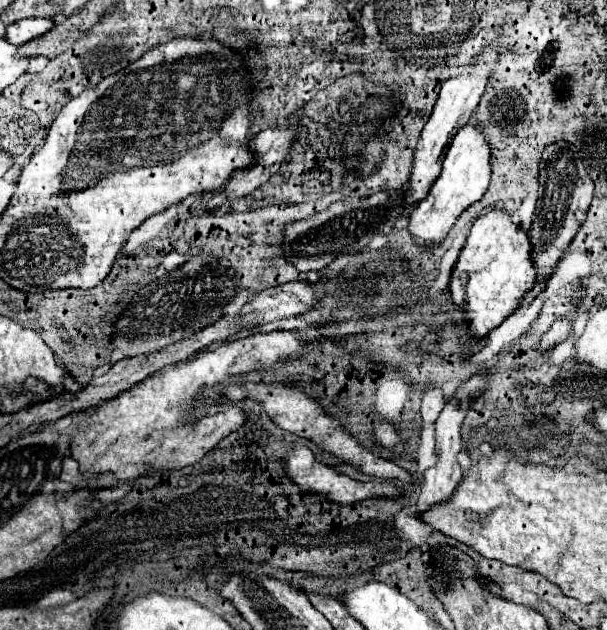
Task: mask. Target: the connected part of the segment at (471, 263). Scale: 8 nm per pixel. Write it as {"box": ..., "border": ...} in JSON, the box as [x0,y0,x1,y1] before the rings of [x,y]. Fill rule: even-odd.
{"box":[451,210,537,338],"border":[[[487,210],[473,224],[467,242],[459,254],[459,260],[451,274],[451,298],[463,310],[467,310],[467,320],[471,334],[481,338],[497,328],[507,316],[511,316],[525,298],[533,292],[537,284],[537,266],[531,258],[529,232],[513,224],[507,210]]]}

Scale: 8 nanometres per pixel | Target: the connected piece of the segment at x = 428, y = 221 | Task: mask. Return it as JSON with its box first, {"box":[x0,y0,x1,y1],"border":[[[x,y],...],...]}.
{"box":[409,116,491,248],"border":[[[473,116],[465,126],[459,128],[459,132],[453,138],[453,142],[447,150],[447,156],[443,160],[443,172],[433,182],[427,198],[421,200],[417,210],[411,214],[409,230],[411,230],[415,242],[419,246],[427,246],[427,248],[437,246],[447,236],[447,232],[451,230],[457,216],[467,206],[481,200],[481,196],[485,194],[485,190],[489,186],[489,178],[491,178],[489,154],[491,154],[489,140],[487,140],[481,124]]]}

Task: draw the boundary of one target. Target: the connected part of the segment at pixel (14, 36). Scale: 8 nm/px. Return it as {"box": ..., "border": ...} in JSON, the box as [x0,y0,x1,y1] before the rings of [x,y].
{"box":[7,18,53,44],"border":[[[25,18],[7,26],[7,40],[13,44],[25,44],[51,30],[51,26],[53,26],[51,18]]]}

